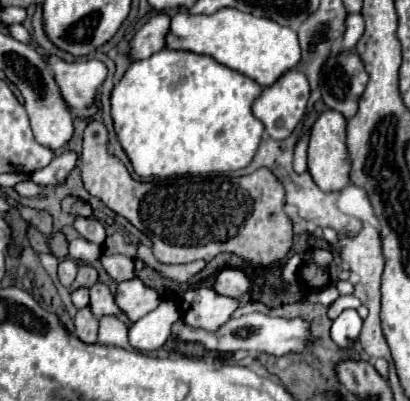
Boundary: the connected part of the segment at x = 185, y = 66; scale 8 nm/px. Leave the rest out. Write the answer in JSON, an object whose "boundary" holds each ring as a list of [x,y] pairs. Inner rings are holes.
{"boundary":[[[160,50],[156,54],[152,54],[146,60],[136,60],[132,62],[132,66],[126,70],[126,74],[122,76],[122,80],[112,88],[110,92],[110,114],[114,120],[114,132],[116,132],[116,140],[120,142],[122,150],[126,152],[126,156],[130,158],[134,172],[140,178],[170,178],[170,176],[178,176],[178,174],[212,174],[212,172],[230,172],[230,170],[240,170],[244,166],[250,164],[250,160],[256,154],[256,148],[260,144],[260,136],[264,132],[264,124],[254,118],[250,106],[254,102],[254,98],[262,92],[262,88],[248,76],[230,70],[218,62],[214,62],[208,56],[200,56],[194,52],[182,52],[182,50]]]}

